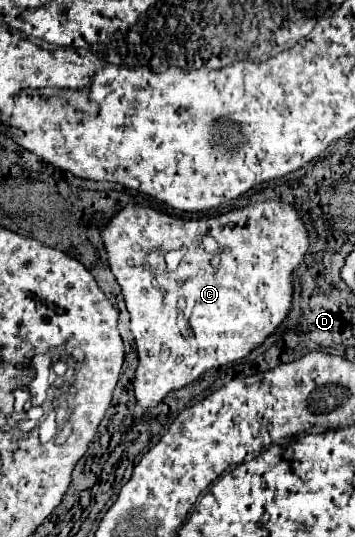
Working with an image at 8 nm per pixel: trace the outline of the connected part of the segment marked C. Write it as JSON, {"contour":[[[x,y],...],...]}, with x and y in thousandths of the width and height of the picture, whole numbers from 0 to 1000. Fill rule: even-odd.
{"contour":[[[792,374],[713,378],[589,408],[524,408],[442,393],[414,380],[366,378],[301,415],[285,438],[307,497],[346,538],[358,579],[369,587],[369,620],[380,624],[392,654],[380,698],[392,773],[454,750],[476,728],[561,706],[572,691],[662,676],[735,642],[814,579],[825,546],[820,505],[854,486],[870,460],[848,397]],[[589,426],[645,426],[645,449],[634,434],[606,438],[611,453],[645,453],[645,471],[623,475],[611,497],[589,490],[594,475],[577,471],[572,460],[572,441]]]}

